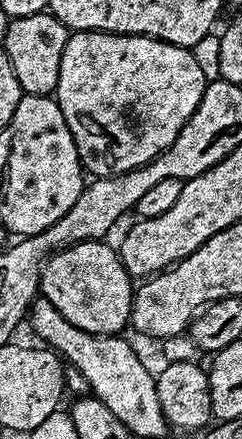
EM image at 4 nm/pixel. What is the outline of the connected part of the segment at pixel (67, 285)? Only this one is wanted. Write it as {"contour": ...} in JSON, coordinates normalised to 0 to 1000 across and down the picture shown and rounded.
{"contour":[[[430,547],[326,551],[202,579],[165,608],[165,670],[178,686],[223,692],[252,720],[306,738],[306,747],[339,747],[376,761],[492,763],[508,754],[496,749],[525,745],[545,722],[554,636],[504,601],[492,576],[467,563],[459,569],[446,556]]]}

